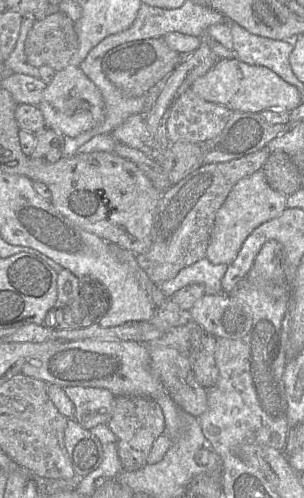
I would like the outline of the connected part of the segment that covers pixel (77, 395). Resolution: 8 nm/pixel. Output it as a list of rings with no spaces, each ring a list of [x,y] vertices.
[[[62,387],[75,405],[75,420],[85,429],[106,424],[112,416],[115,395],[106,388]]]

